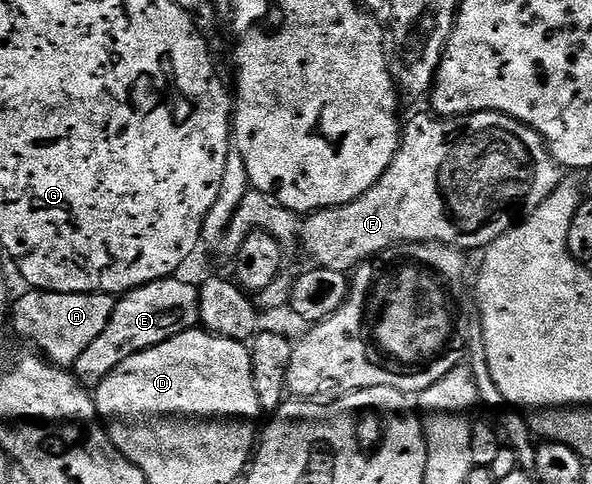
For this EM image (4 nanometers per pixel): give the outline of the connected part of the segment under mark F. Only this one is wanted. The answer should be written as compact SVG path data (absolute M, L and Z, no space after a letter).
M498 111L452 117L417 115L404 124L401 144L387 173L355 201L312 212L306 218L309 220L301 223L299 243L302 248L305 246L316 266L346 273L398 243L445 243L458 249L484 249L535 213L561 184L562 178L562 168L553 160L539 132L515 117Z

